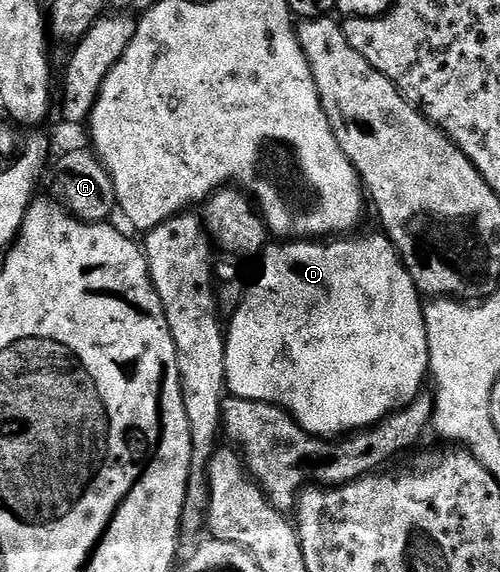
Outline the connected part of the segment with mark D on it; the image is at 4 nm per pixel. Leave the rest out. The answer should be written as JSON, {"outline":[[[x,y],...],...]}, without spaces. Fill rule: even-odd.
{"outline":[[[382,233],[376,235],[352,234],[350,237],[331,237],[326,241],[297,239],[294,241],[275,241],[263,248],[259,263],[259,276],[247,291],[247,296],[239,303],[231,327],[226,328],[225,338],[225,377],[227,391],[237,399],[265,401],[284,407],[300,425],[311,435],[320,437],[343,437],[352,431],[363,431],[380,423],[386,415],[393,415],[400,407],[413,402],[424,390],[423,378],[428,378],[430,365],[429,345],[426,339],[423,320],[424,300],[415,287],[413,277],[405,269],[397,249],[390,239]]]}

